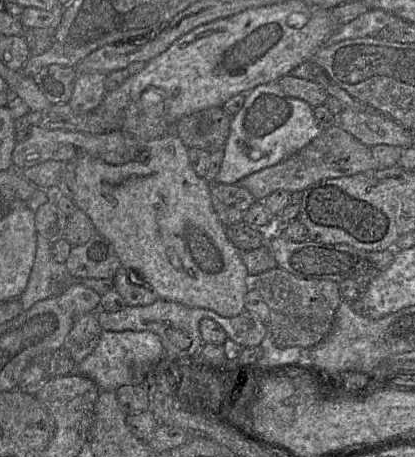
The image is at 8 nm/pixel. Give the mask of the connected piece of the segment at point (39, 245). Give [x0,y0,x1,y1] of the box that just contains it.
[19,233,67,311]

